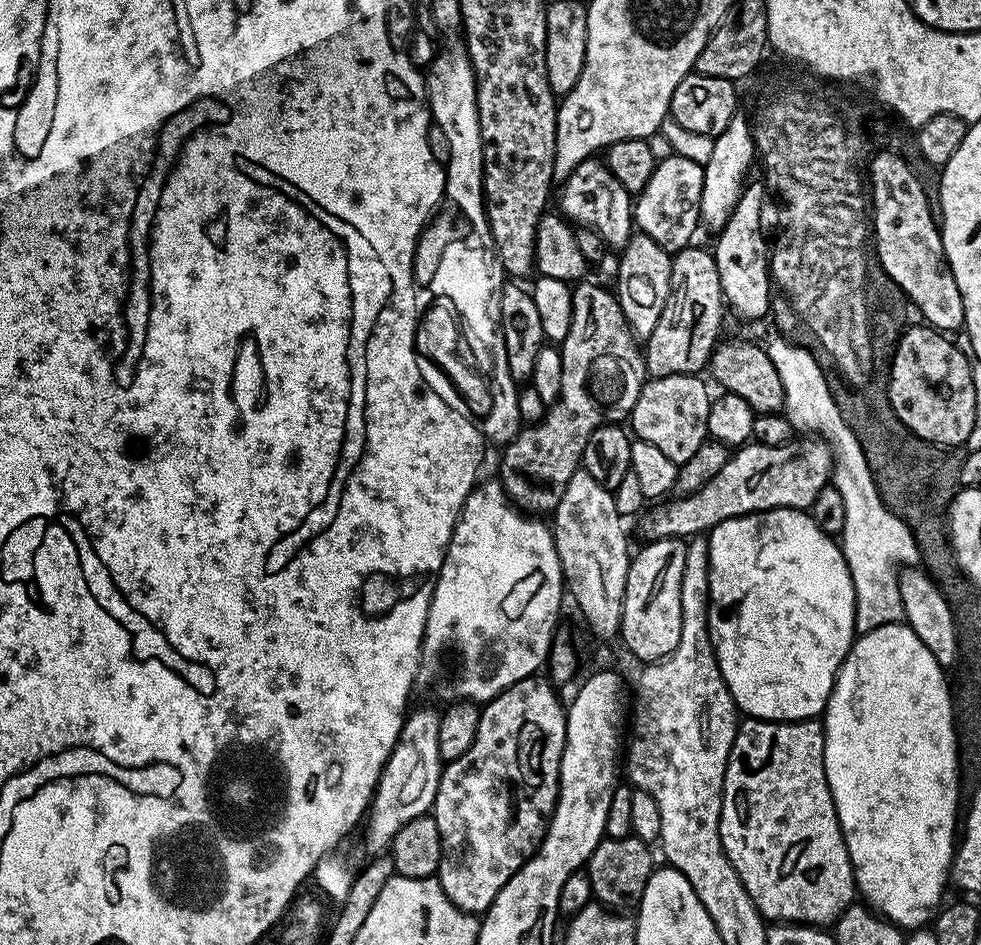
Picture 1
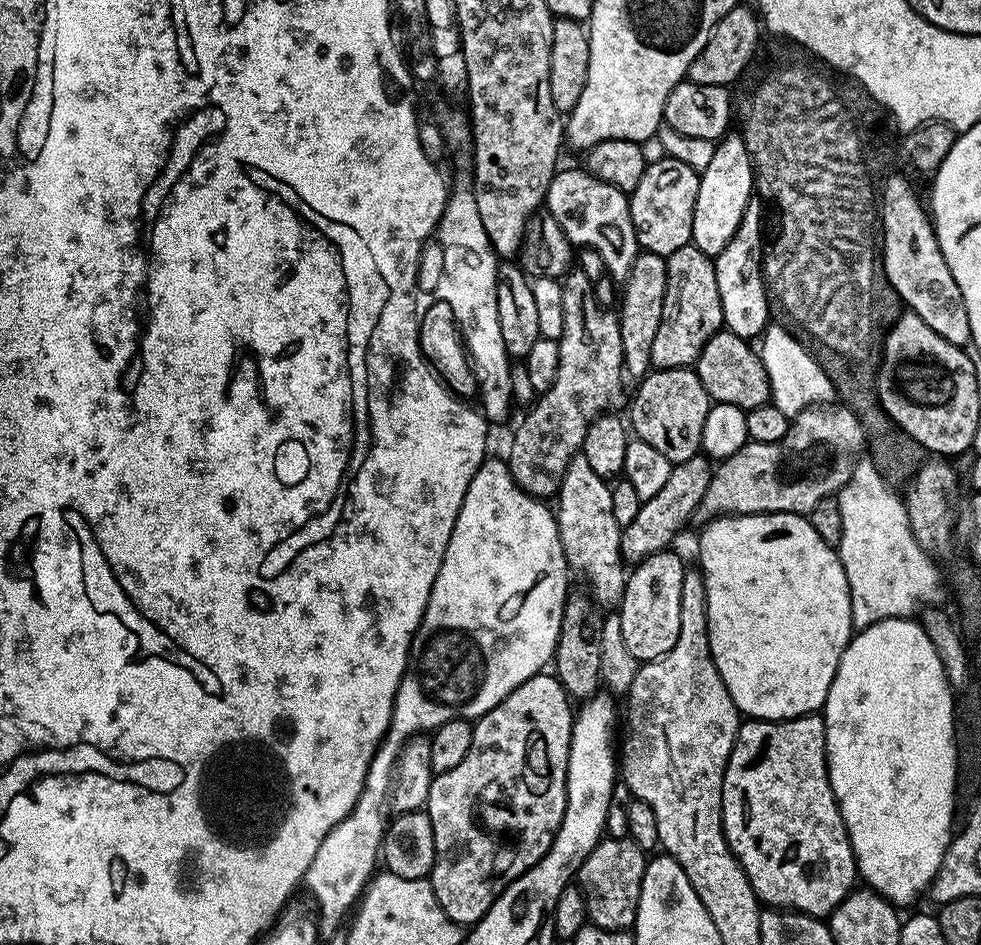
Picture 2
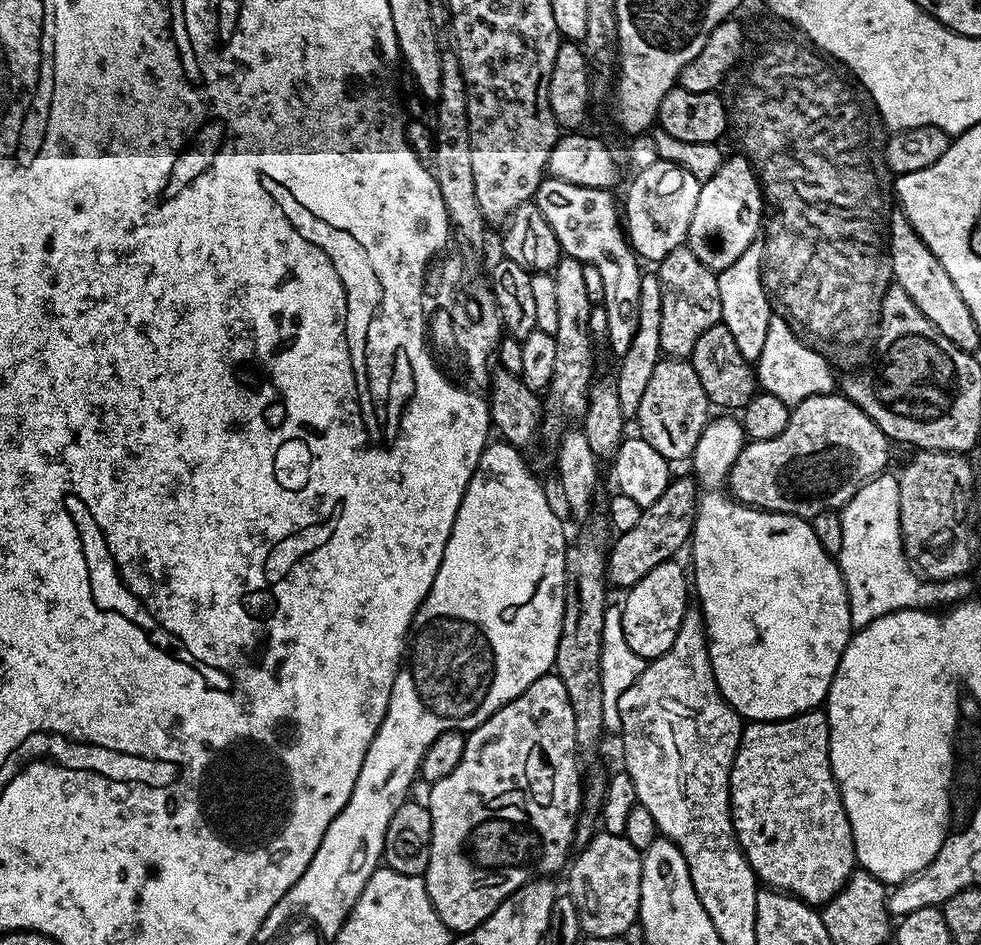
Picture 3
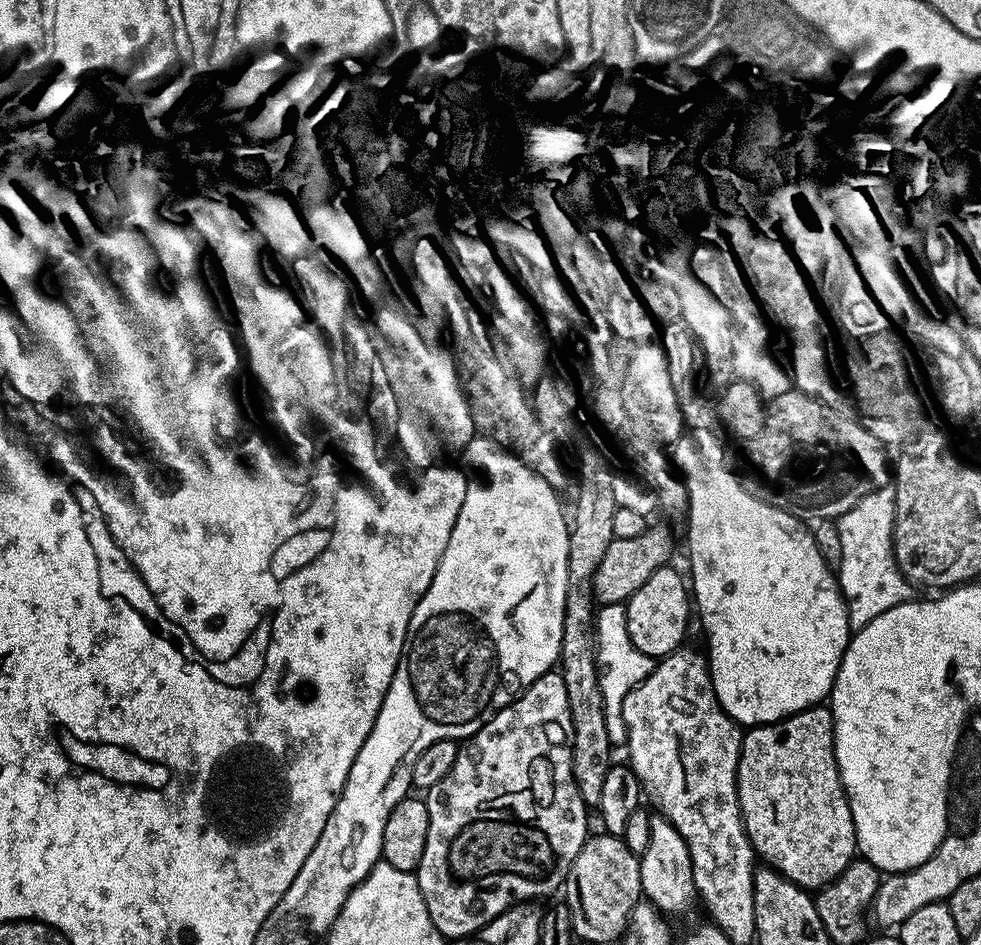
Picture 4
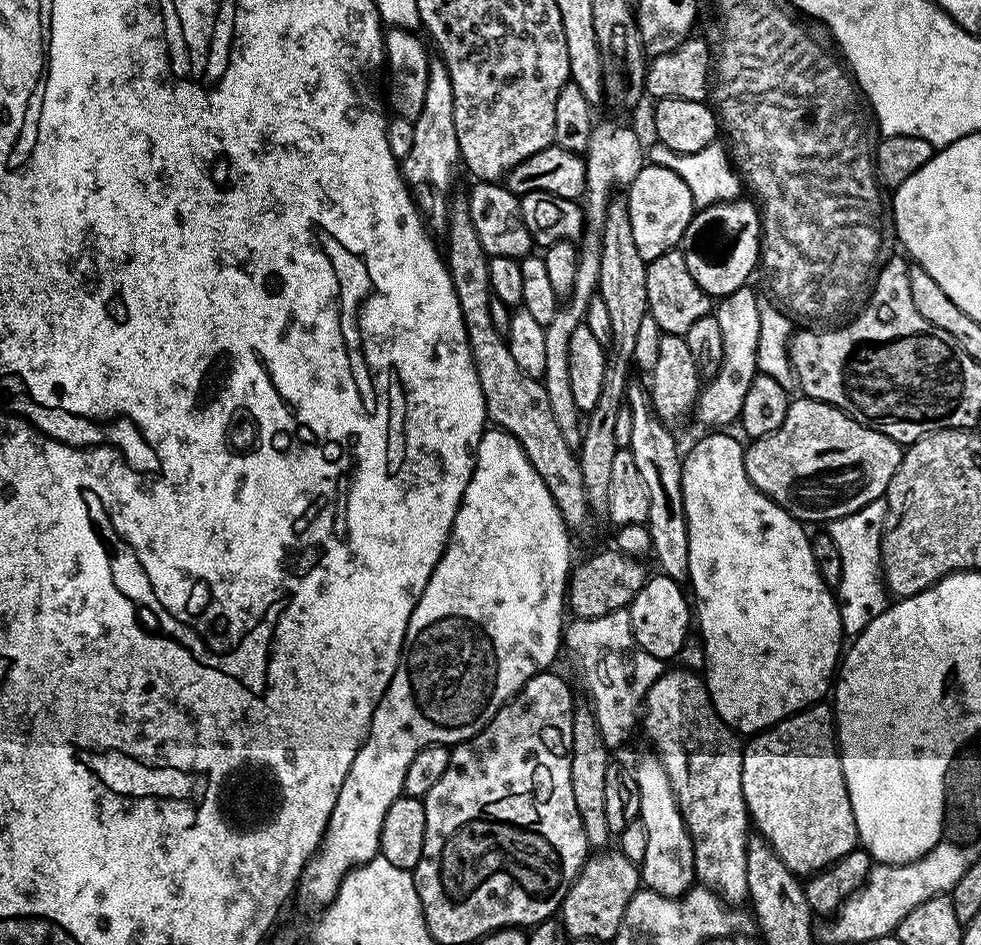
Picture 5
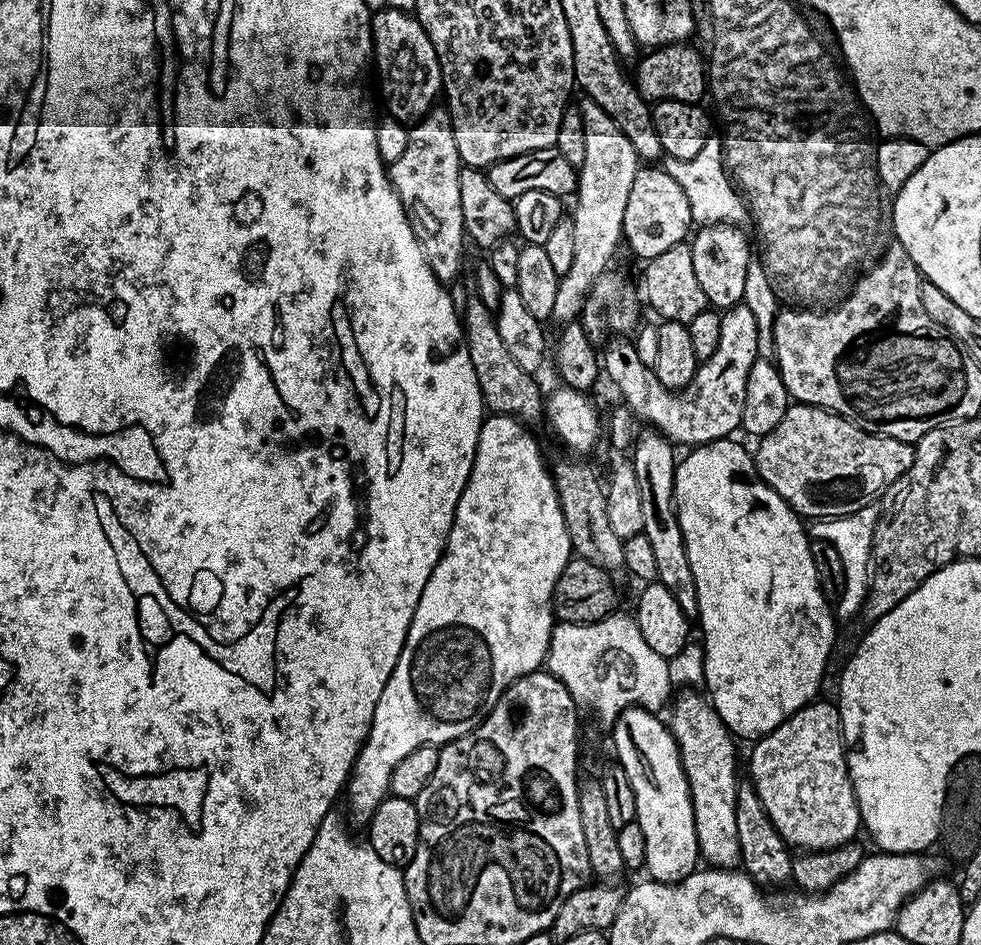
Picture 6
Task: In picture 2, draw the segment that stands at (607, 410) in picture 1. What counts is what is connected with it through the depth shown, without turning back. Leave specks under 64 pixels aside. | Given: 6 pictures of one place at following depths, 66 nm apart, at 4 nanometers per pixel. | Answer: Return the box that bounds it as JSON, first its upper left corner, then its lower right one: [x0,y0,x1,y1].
[506,266,626,498]

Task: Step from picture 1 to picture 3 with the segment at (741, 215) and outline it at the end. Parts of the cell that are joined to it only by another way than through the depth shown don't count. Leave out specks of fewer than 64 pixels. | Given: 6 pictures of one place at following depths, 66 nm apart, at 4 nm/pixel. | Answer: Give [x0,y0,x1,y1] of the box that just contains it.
[716,247,774,362]

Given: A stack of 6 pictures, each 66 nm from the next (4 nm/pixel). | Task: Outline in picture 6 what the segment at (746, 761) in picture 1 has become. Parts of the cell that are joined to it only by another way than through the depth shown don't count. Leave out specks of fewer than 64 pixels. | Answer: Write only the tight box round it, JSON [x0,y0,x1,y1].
[750,698,862,852]

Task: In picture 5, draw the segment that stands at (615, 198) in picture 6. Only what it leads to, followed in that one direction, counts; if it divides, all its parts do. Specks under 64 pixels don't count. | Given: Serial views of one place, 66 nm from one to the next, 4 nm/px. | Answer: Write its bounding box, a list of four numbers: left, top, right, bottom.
[542,123,646,450]

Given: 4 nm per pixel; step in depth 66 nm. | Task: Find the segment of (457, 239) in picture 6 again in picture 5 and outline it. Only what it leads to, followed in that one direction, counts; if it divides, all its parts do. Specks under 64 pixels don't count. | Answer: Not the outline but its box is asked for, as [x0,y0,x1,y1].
[399,58,461,233]

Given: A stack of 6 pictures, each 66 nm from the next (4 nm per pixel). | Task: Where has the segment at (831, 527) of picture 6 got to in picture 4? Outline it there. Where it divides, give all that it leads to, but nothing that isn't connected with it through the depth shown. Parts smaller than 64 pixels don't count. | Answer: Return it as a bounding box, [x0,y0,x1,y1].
[835,486,913,629]

